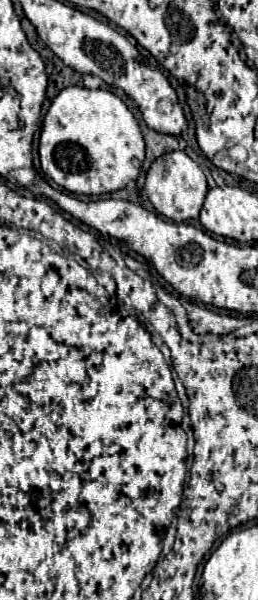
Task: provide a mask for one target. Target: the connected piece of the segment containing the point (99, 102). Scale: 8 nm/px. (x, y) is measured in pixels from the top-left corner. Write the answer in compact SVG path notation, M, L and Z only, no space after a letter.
M67 86L45 114L39 140L41 170L73 194L97 196L137 180L145 160L145 142L135 116L111 90Z

